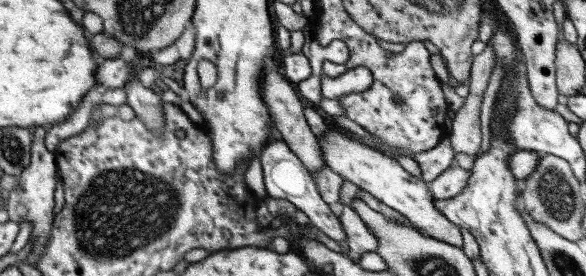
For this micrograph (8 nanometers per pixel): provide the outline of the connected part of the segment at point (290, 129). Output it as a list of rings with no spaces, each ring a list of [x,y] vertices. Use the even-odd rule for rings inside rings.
[[[264,70],[264,78],[262,78],[262,96],[264,96],[264,104],[272,116],[272,122],[276,126],[276,130],[280,132],[280,138],[282,142],[292,150],[292,154],[304,164],[304,168],[312,174],[320,172],[322,168],[326,168],[326,160],[324,160],[324,152],[318,144],[318,140],[314,138],[314,134],[310,132],[308,124],[306,124],[306,118],[304,118],[304,108],[300,104],[300,98],[296,96],[294,92],[296,88],[286,80],[282,78],[276,70]]]

